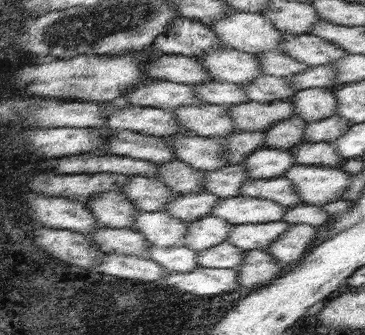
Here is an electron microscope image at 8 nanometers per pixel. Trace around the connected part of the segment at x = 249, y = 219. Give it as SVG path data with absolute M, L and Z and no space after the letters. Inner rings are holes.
M247 196L220 198L210 215L236 224L266 224L282 221L287 207L273 200L257 199Z

